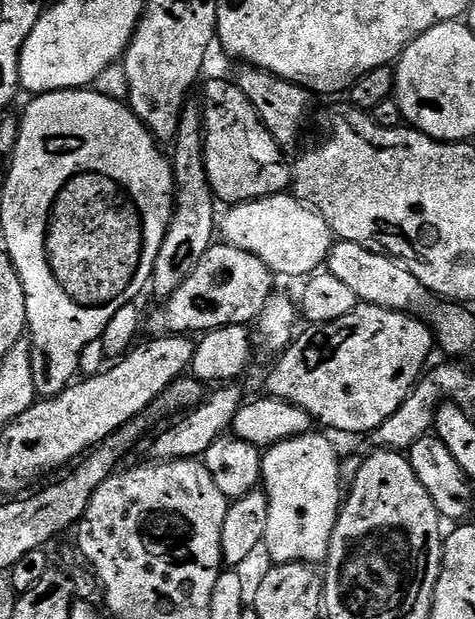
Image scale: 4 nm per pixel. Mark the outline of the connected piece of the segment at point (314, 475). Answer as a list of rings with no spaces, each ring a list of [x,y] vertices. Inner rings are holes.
[[[312,431],[287,439],[263,453],[261,489],[268,499],[268,526],[265,528],[263,543],[268,545],[269,555],[275,565],[306,562],[315,567],[326,562],[327,553],[330,551],[339,511],[345,500],[345,481],[341,476],[341,460],[339,461],[339,453],[335,450],[334,443],[329,438],[322,437],[327,435],[318,432]]]

